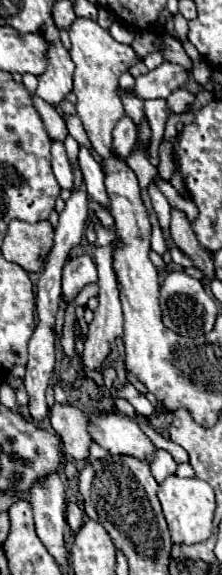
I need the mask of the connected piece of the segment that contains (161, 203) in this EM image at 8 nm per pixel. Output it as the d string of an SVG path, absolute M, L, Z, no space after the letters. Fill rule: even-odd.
M150 183L148 193L150 193L152 205L154 205L154 209L156 209L156 215L158 215L160 227L162 227L162 231L166 231L166 229L168 229L168 225L170 225L170 205L168 205L166 197L158 191L158 187L156 187L154 183Z

